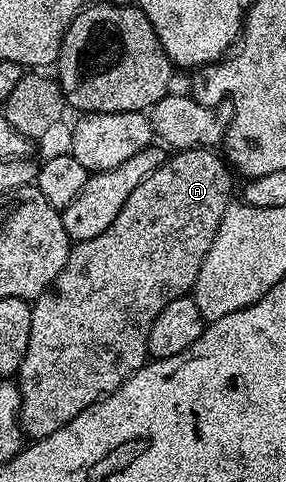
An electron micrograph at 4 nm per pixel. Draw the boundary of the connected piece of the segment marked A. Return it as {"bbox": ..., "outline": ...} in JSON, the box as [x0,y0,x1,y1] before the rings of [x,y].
{"bbox":[17,148,233,439],"outline":[[[211,148],[181,150],[172,153],[159,165],[157,172],[153,172],[153,176],[145,176],[145,180],[141,180],[141,184],[137,184],[137,188],[133,188],[129,200],[125,200],[125,208],[121,208],[121,212],[117,212],[117,220],[113,220],[113,224],[109,224],[109,228],[105,228],[105,232],[101,232],[101,236],[93,236],[93,240],[81,240],[72,245],[65,268],[61,268],[61,272],[47,287],[47,291],[34,299],[31,307],[29,348],[25,348],[25,360],[21,360],[21,368],[17,375],[17,385],[21,396],[19,425],[22,426],[23,433],[28,439],[44,438],[57,432],[57,428],[69,424],[69,420],[73,420],[73,416],[77,416],[93,403],[103,401],[122,382],[129,380],[129,376],[133,376],[133,372],[140,370],[148,361],[147,341],[149,340],[149,328],[153,328],[153,320],[157,320],[157,316],[165,308],[165,304],[178,298],[186,298],[194,291],[197,272],[201,272],[205,252],[209,252],[209,248],[213,244],[213,236],[217,236],[221,216],[225,216],[225,208],[233,198],[233,194],[231,194],[232,171],[229,169],[228,163],[220,155],[219,159],[215,153],[216,151]]]}

